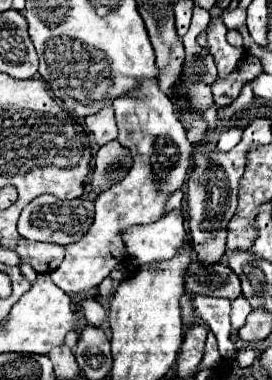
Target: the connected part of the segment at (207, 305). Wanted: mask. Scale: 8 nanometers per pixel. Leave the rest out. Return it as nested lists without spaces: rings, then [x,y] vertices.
[[[196,297],[194,307],[202,321],[214,331],[220,347],[220,355],[224,359],[234,359],[236,357],[236,347],[230,339],[230,301],[228,299],[218,299],[218,297]]]

